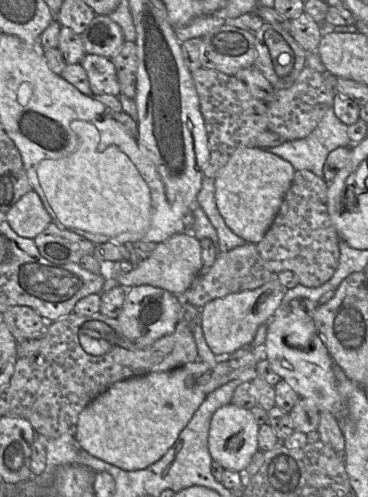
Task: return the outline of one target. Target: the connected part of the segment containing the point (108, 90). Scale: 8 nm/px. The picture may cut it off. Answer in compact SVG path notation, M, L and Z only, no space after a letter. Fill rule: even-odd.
M86 53L80 64L87 74L93 96L120 96L116 68L109 58Z

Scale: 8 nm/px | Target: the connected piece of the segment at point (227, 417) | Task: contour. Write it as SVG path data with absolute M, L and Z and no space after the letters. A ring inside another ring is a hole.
M232 403L219 408L211 419L208 448L212 459L218 462L225 470L240 472L251 462L258 447L259 426L252 413Z

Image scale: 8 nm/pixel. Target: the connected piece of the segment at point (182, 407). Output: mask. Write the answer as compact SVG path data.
M264 344L256 348L252 348L252 352L247 352L241 358L229 359L227 361L218 362L215 365L211 365L201 361L194 361L169 371L154 372L119 381L111 385L102 393L100 393L81 411L78 417L75 440L77 441L77 444L80 446L81 449L86 451L93 457L100 459L108 464L111 464L126 471L136 471L145 469L157 462L158 460L160 460L166 454L170 447L175 443L177 437L179 436L179 433L187 425L187 423L190 421L196 410L199 408L199 406L211 392L221 387L222 385L239 378L239 376L244 372L255 371L256 364L261 359L266 359L264 357Z

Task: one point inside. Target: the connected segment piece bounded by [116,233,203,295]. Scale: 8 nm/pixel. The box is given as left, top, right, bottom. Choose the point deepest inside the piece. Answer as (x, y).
(174, 264)

